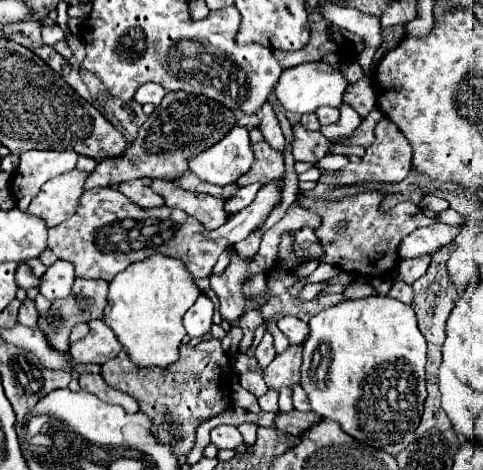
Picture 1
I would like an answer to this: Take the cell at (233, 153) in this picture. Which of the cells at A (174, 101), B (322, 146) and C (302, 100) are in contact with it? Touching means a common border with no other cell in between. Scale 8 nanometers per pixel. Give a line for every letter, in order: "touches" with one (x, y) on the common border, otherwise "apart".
A: touches (209, 147)
B: apart
C: apart

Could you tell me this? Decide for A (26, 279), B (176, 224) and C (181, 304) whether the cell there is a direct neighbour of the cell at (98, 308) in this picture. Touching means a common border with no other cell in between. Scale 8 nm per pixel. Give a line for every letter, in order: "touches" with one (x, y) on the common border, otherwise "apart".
A: apart
B: touches (93, 278)
C: touches (106, 299)

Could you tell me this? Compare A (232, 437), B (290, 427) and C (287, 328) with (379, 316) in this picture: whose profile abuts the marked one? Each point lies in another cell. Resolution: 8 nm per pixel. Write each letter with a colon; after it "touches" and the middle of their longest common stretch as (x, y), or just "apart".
A: apart
B: touches (317, 413)
C: touches (307, 333)

